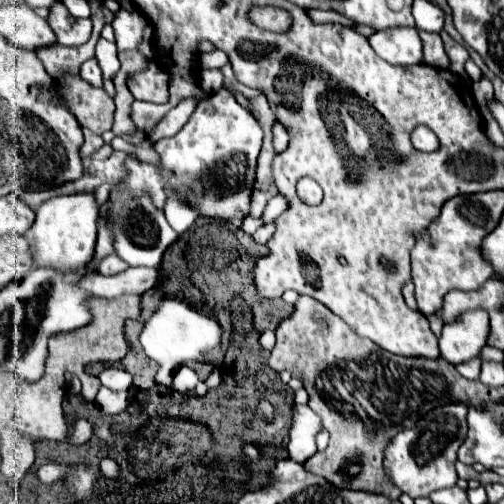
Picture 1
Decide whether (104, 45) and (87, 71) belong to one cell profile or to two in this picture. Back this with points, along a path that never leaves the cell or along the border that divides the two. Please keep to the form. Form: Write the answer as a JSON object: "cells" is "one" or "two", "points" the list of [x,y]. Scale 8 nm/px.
{"cells":"two","points":[[95,56],[98,60],[100,68],[102,69],[103,78]]}

